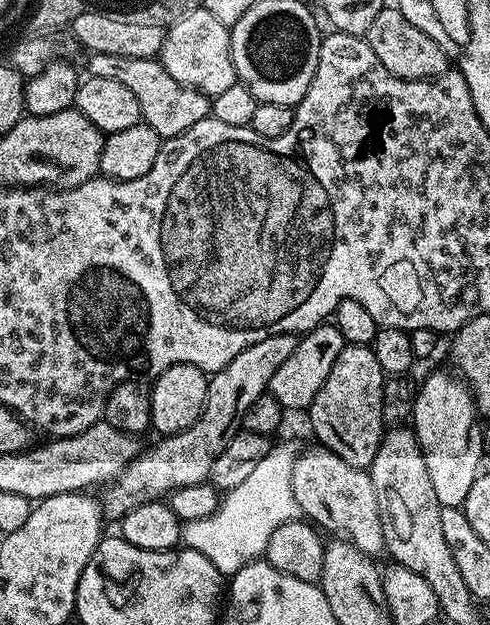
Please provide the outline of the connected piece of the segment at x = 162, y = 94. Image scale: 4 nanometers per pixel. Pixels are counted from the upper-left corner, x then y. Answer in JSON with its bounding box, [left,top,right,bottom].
[88,52,211,140]

